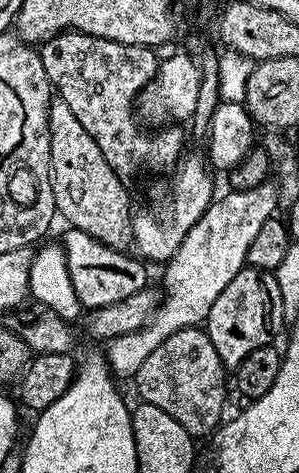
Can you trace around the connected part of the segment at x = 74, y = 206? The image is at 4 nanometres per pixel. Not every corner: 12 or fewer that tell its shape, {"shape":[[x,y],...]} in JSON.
{"shape":[[61,99],[48,106],[56,212],[127,238],[121,174]]}

